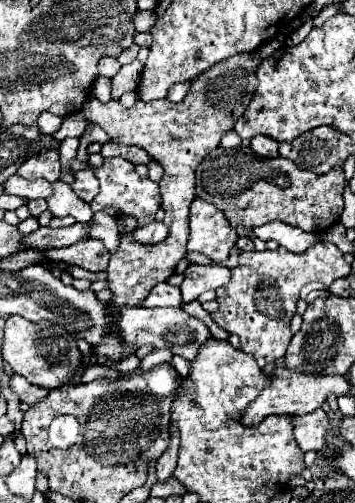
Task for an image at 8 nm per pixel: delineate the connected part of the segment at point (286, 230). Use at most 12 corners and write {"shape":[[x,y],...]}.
{"shape":[[283,222],[253,228],[261,240],[275,240],[291,252],[305,252],[319,238]]}

